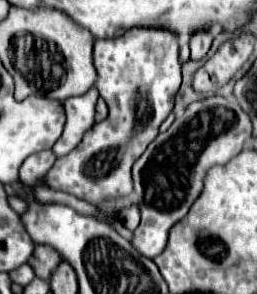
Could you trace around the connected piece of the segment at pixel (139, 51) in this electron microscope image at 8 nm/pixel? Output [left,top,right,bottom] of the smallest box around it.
[44,30,180,204]

